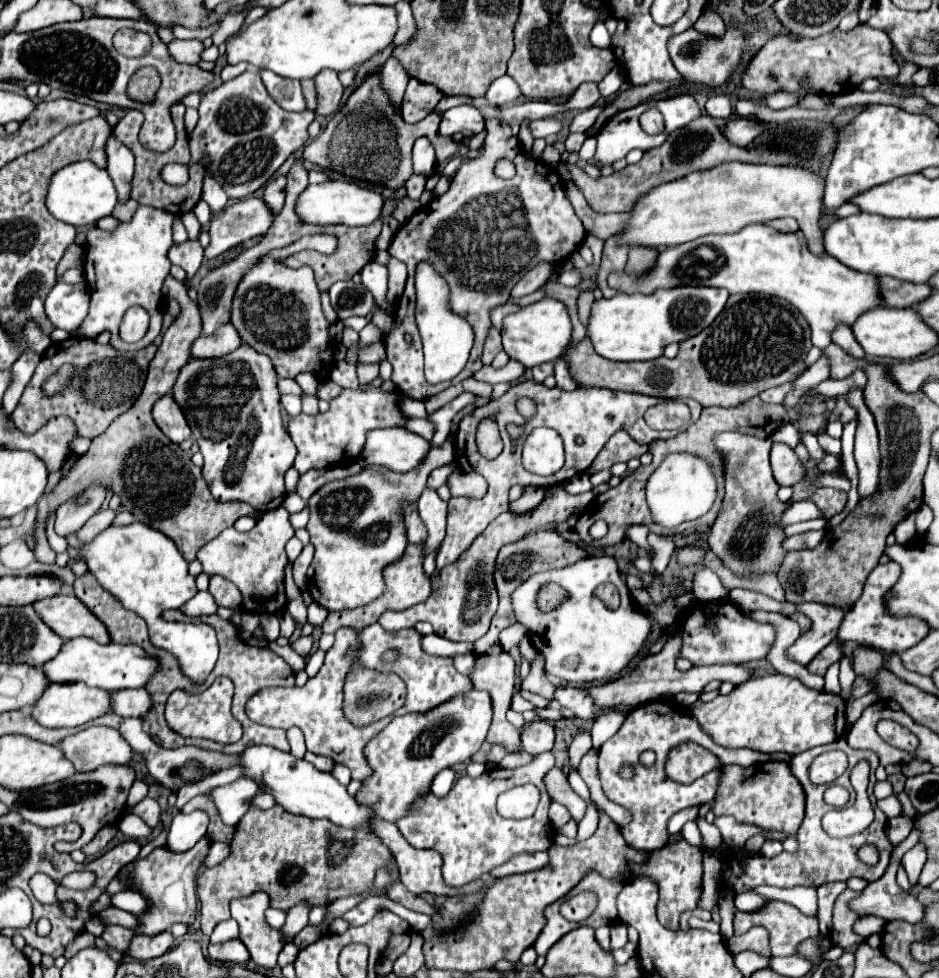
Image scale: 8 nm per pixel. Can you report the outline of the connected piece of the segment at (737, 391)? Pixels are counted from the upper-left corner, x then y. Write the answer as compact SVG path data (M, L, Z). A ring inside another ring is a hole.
M738 293L730 295L722 315L706 327L696 337L680 343L680 353L674 359L660 357L654 361L640 361L640 363L616 363L610 359L602 359L594 347L590 337L586 335L576 347L568 347L566 359L572 367L572 377L578 385L584 387L608 387L612 391L630 391L642 393L652 397L664 399L694 399L702 407L734 407L734 403L744 403L744 399L760 395L764 389L778 387L782 383L796 381L806 371L806 355L812 347L810 341L810 327L806 319L794 309L774 297L754 295L754 293Z

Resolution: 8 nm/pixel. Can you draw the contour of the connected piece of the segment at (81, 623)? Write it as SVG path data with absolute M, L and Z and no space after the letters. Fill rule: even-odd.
M60 593L52 597L52 601L42 599L42 603L34 605L36 613L42 615L44 623L48 623L48 627L52 627L64 641L74 637L90 637L102 645L108 645L110 633L104 627L104 623L84 603L80 603L80 599L62 601L62 597L76 597L76 595Z

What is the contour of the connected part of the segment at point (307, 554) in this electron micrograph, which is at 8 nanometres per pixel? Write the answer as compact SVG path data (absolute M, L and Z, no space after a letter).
M306 545L300 553L300 557L294 561L294 583L300 587L300 589L306 589L306 571L310 567L310 561L312 561L312 545Z

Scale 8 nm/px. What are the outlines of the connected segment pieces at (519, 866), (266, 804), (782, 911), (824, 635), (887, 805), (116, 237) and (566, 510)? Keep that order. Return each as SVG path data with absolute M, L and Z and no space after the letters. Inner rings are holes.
M538 851L536 855L518 855L512 859L512 863L504 863L504 867L496 867L492 871L494 877L508 877L508 875L518 875L518 873L530 873L544 869L548 865L548 851Z
M260 793L251 801L252 806L260 807L260 809L264 810L272 808L275 804L273 796L268 793Z
M768 901L764 907L752 913L736 911L734 935L742 935L754 925L768 929L772 957L794 955L794 947L800 941L818 935L818 917L804 915L794 905L780 901Z
M802 603L796 605L796 609L812 619L812 627L788 649L788 655L798 663L808 665L832 639L836 639L840 623L844 621L848 609L822 603Z
M894 794L890 795L890 797L886 797L886 799L882 799L882 801L878 801L878 807L884 811L884 815L886 815L888 819L902 815L902 805L898 797Z
M138 207L130 223L120 223L120 227L114 233L104 233L98 227L92 227L88 231L88 249L86 249L86 261L84 261L84 273L86 283L92 291L90 299L90 313L80 325L80 329L71 333L76 338L96 338L102 331L112 333L112 347L120 351L136 351L146 345L150 345L160 329L162 329L162 317L164 317L164 299L160 293L164 277L170 273L170 261L166 257L168 249L172 247L172 227L174 227L176 215L152 207ZM132 307L150 307L150 327L146 335L138 343L124 343L118 335L118 327L122 323L124 313Z
M556 487L552 493L548 493L542 499L542 503L536 509L532 509L528 513L520 513L520 515L516 515L512 511L500 513L486 527L486 531L474 539L472 547L468 547L454 563L440 569L440 573L436 577L432 577L432 593L424 603L414 605L400 613L388 611L388 613L380 615L378 623L386 631L400 631L406 627L414 627L414 623L418 623L418 621L428 621L428 623L432 623L434 633L444 639L450 639L450 641L480 639L488 631L490 619L498 607L498 591L494 585L494 565L496 565L498 551L504 545L522 539L530 531L538 531L552 523L554 525L564 523L570 515L582 511L592 499L594 499L592 491L582 493L582 495L570 495L564 487Z

